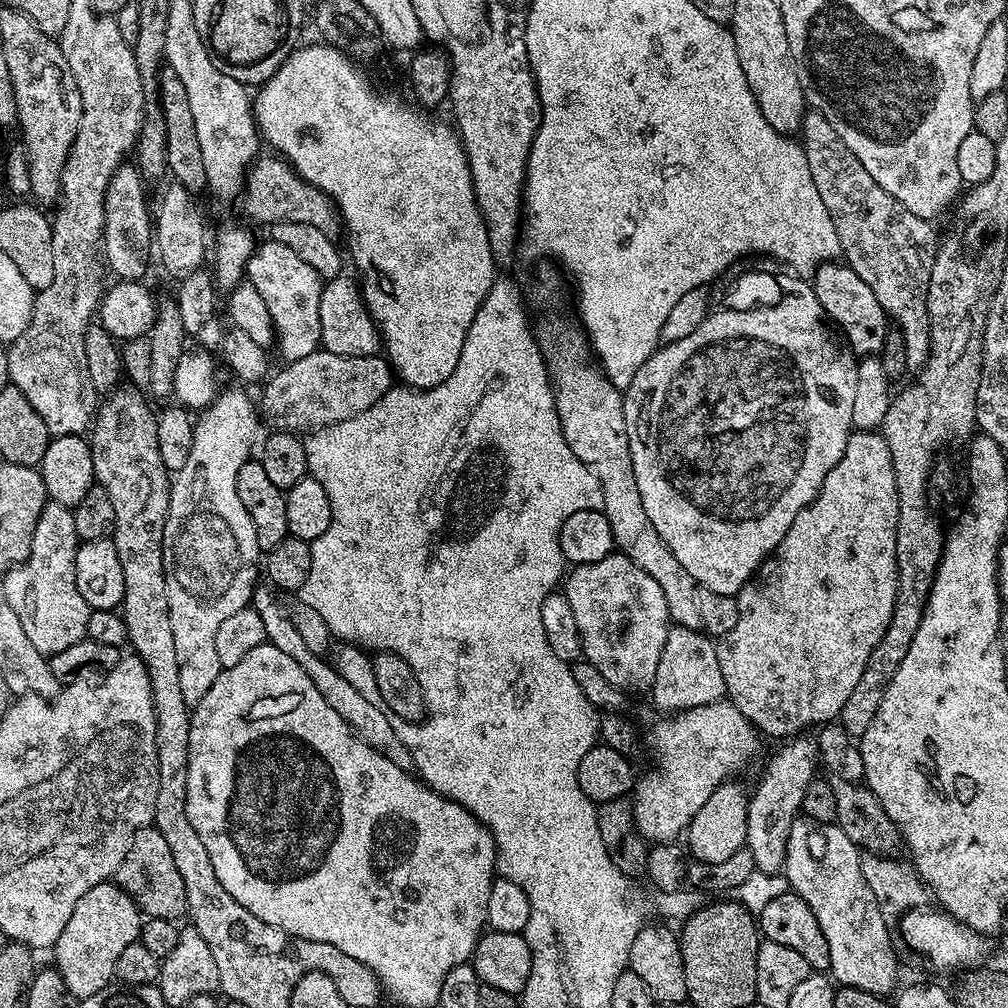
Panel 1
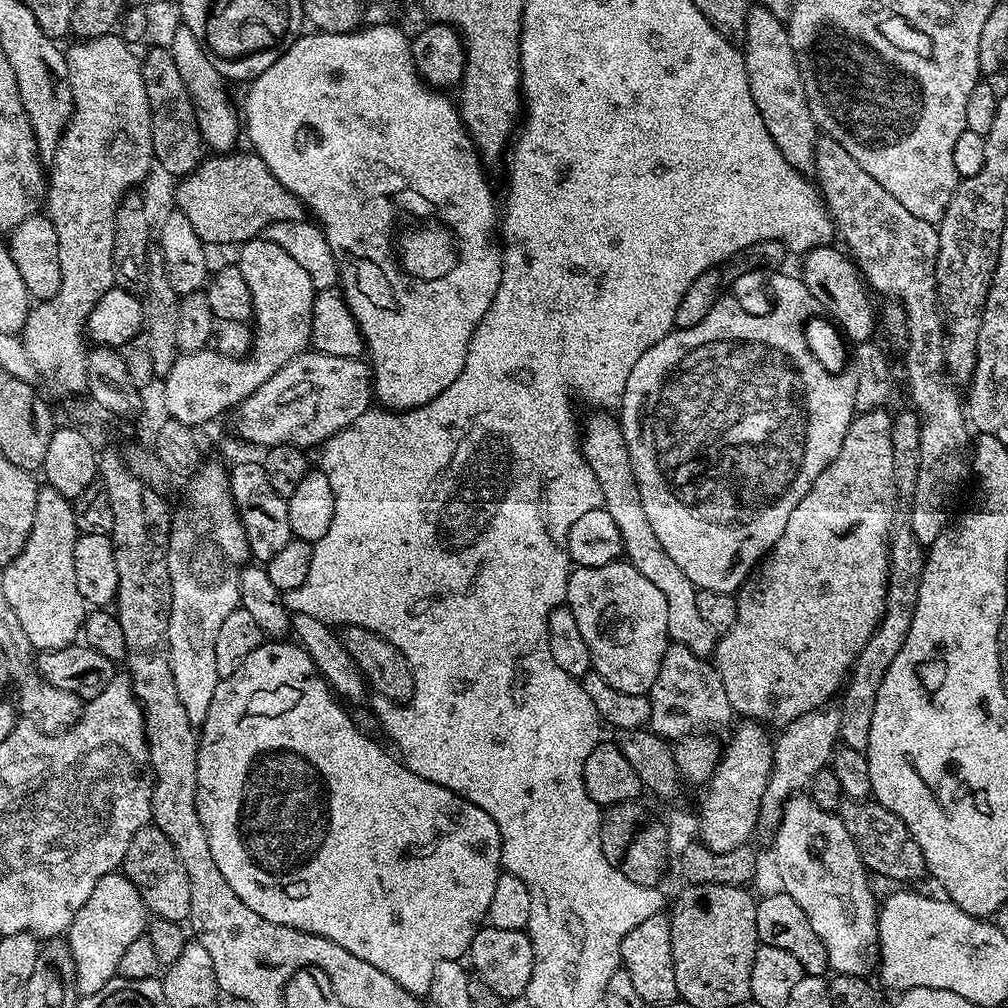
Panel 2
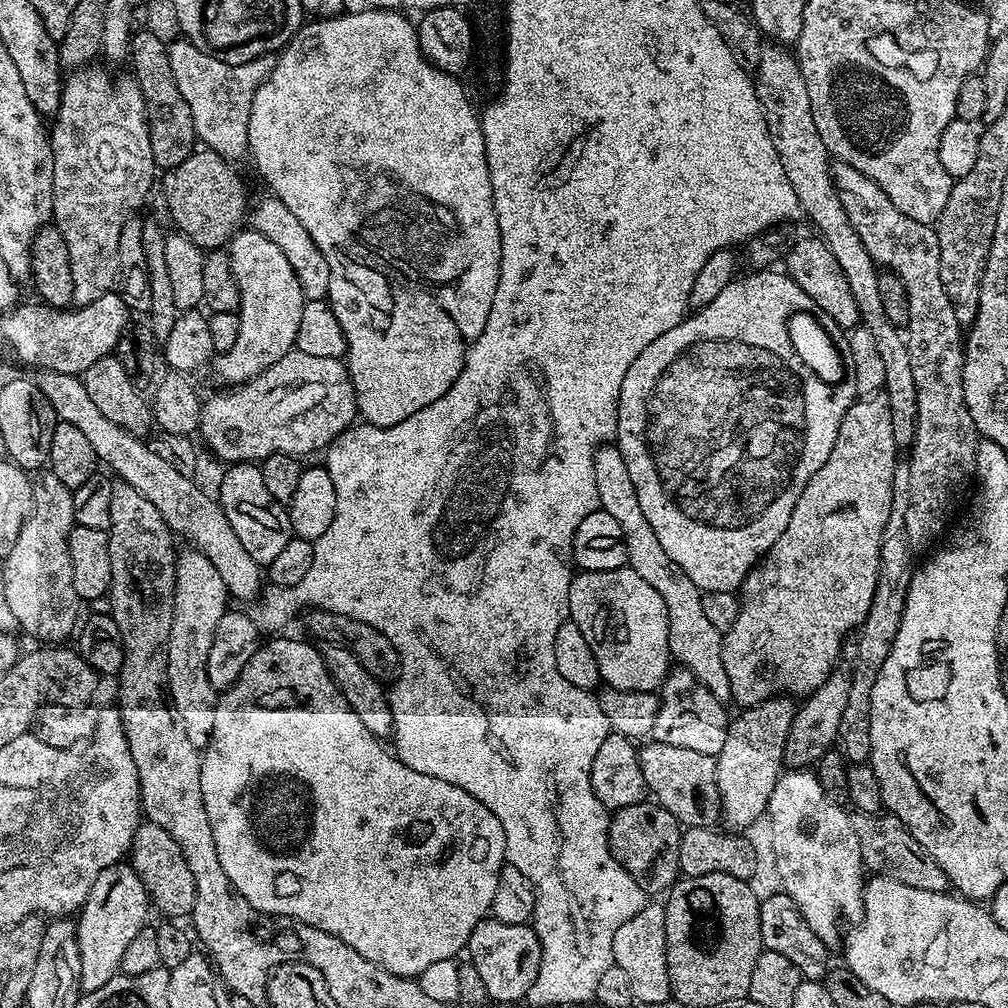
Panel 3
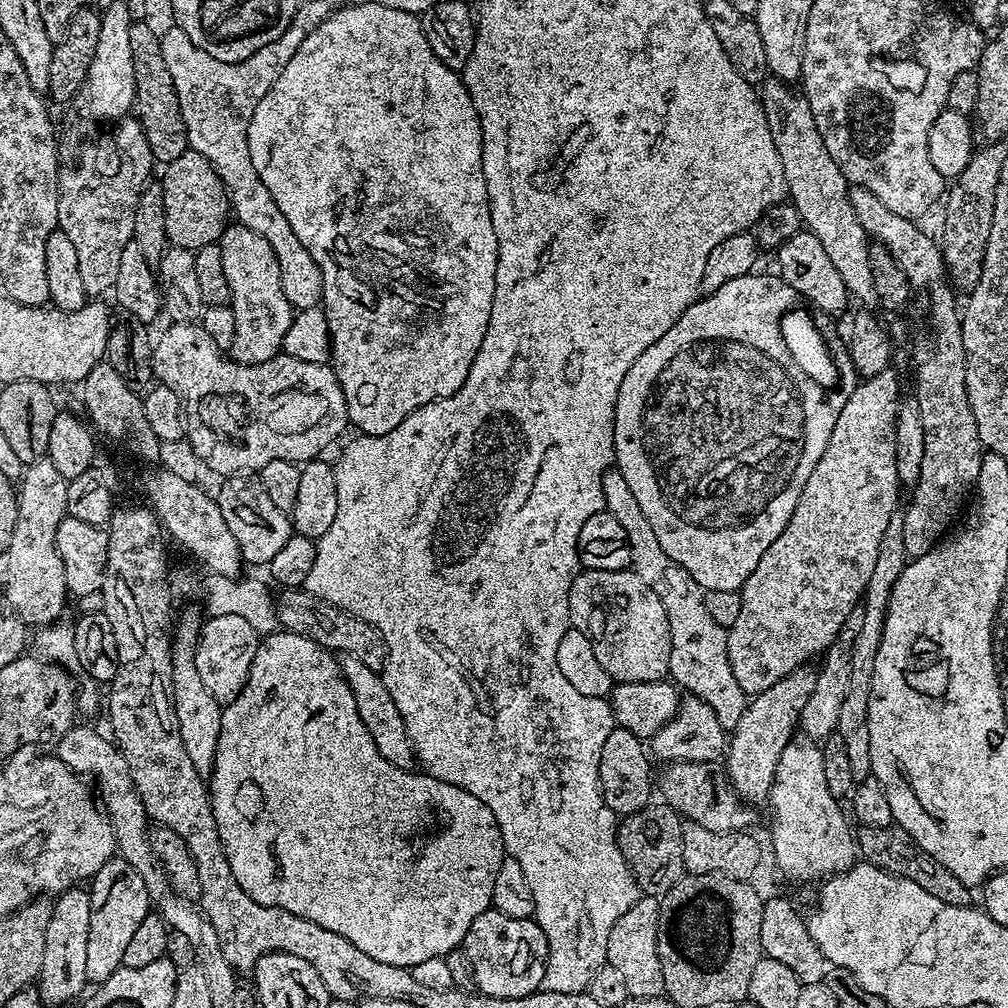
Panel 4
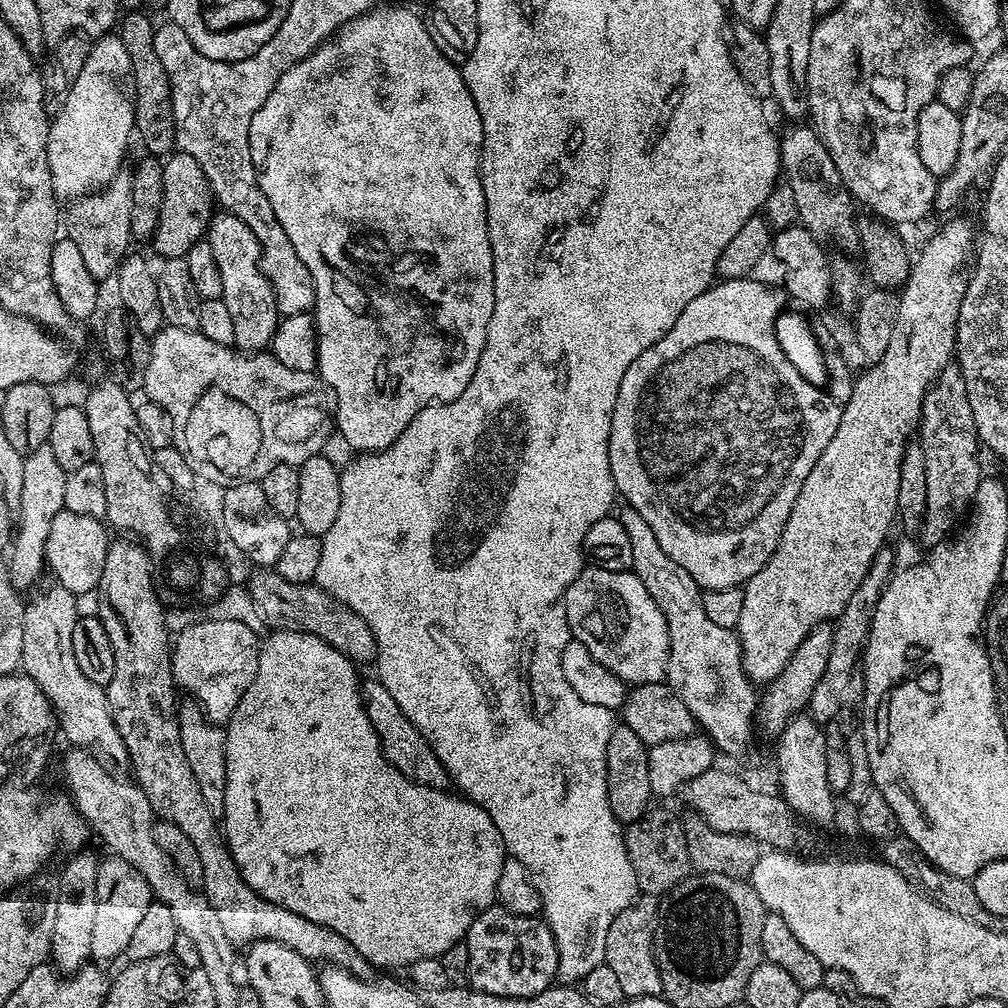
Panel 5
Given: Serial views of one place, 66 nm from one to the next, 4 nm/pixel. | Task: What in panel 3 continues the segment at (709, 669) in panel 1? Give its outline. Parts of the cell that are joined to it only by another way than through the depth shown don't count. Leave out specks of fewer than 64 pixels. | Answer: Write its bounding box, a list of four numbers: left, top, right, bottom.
[651,667,730,757]

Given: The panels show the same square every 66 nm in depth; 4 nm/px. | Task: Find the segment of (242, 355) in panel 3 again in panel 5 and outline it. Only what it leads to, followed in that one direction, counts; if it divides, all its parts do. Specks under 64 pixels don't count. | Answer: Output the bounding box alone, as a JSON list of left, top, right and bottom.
[206,210,282,354]

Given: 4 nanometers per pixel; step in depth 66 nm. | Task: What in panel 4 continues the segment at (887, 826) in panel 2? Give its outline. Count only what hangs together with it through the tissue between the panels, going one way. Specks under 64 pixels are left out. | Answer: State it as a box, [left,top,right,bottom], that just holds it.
[855,827,973,907]

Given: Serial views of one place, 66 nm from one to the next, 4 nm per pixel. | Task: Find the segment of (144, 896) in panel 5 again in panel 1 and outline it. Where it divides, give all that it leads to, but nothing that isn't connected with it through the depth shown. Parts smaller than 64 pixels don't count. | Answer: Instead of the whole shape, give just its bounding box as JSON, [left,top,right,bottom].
[54,882,141,998]

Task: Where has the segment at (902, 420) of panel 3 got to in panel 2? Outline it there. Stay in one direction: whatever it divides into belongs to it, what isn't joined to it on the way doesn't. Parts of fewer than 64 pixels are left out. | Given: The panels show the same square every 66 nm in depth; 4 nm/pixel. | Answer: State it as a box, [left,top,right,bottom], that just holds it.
[742,7,818,173]

